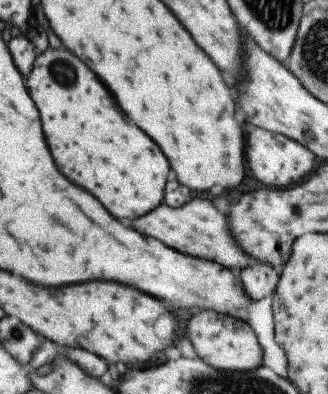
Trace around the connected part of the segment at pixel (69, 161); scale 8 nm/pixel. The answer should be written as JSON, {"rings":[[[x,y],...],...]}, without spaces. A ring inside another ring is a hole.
{"rings":[[[47,48],[35,58],[31,68],[31,76],[25,78],[27,92],[39,110],[39,118],[43,118],[43,136],[49,144],[49,152],[59,172],[63,172],[69,182],[83,186],[113,218],[133,220],[149,210],[153,210],[163,200],[163,186],[167,182],[169,164],[161,150],[149,140],[127,116],[117,108],[115,100],[103,88],[103,84],[95,78],[95,74],[81,64],[71,52],[59,48]]]}

